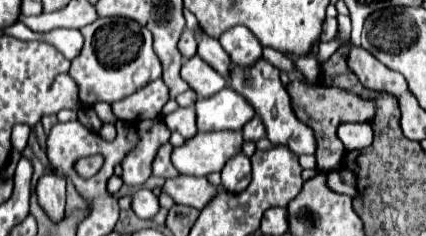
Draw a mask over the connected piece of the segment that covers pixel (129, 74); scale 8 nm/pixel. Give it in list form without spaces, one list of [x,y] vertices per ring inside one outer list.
[[[99,17],[85,25],[81,35],[85,37],[85,45],[69,69],[69,75],[79,83],[81,107],[93,107],[97,101],[119,101],[161,77],[161,63],[151,47],[151,33],[139,23],[123,17]]]

